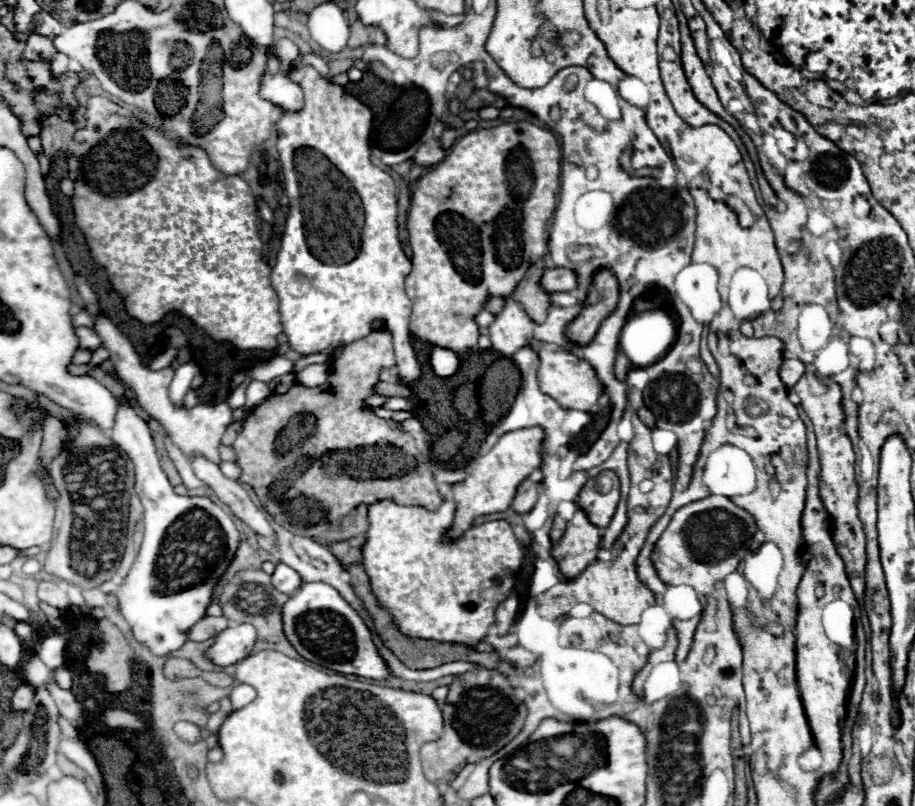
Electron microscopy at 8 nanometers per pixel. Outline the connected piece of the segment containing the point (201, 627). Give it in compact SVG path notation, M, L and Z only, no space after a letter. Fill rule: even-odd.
M206 616L204 620L200 620L200 624L192 626L192 632L188 634L190 640L194 642L204 642L214 638L216 634L224 632L230 626L230 622L226 618L214 618L214 616Z

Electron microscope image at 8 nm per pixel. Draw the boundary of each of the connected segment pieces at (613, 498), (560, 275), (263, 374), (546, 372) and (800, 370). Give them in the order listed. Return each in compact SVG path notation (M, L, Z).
M612 470L600 472L596 478L590 478L578 498L578 506L592 516L592 524L606 528L616 512L620 502L620 480Z
M548 268L542 276L542 284L548 292L570 292L578 286L578 274L568 268Z
M274 356L272 360L268 362L262 362L258 366L254 366L250 372L254 376L254 380L260 380L260 382L270 382L278 376L286 376L286 374L292 374L294 372L294 360L288 360L284 356Z
M539 343L536 350L538 350L538 356L540 356L538 382L540 382L542 392L550 394L564 408L588 412L598 402L600 394L604 392L604 386L598 380L596 370L586 360L580 360L572 352L568 352L554 344Z
M786 358L784 364L782 364L782 368L780 368L780 378L784 380L784 384L788 388L792 388L804 376L804 372L806 372L806 366L804 366L802 360L798 360L798 358Z

